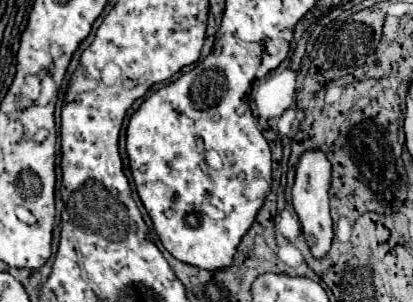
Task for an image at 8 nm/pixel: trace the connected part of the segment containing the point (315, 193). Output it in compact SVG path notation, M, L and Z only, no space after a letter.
M307 150L301 154L297 170L295 170L295 184L293 184L293 208L301 220L305 240L311 246L315 258L321 258L331 248L333 238L333 222L329 214L329 188L331 188L331 162L323 150Z

